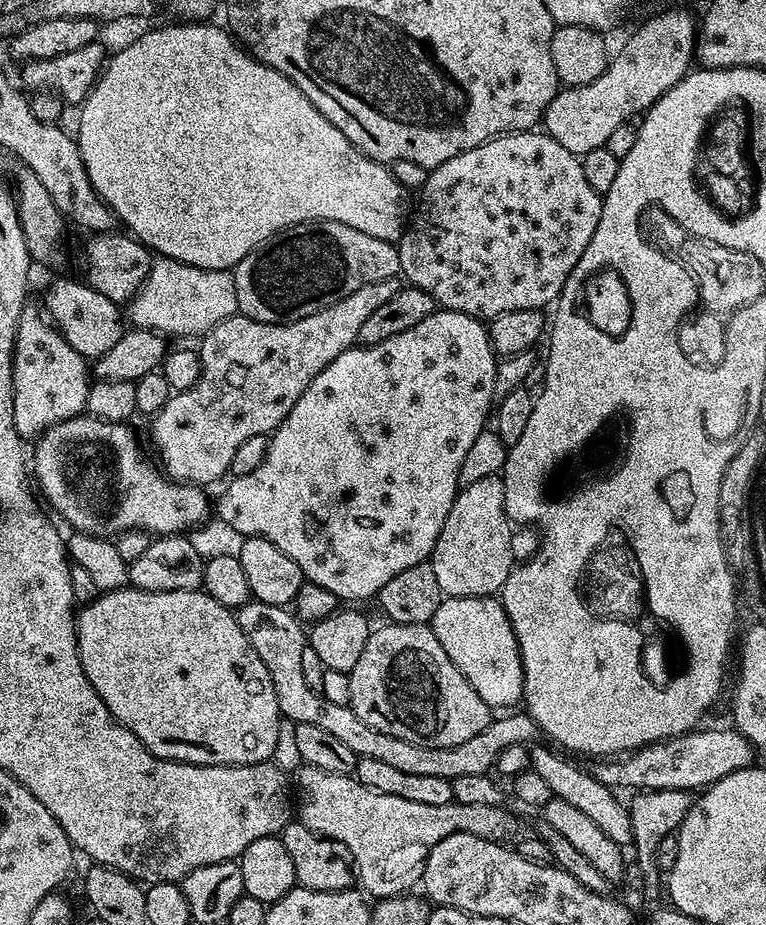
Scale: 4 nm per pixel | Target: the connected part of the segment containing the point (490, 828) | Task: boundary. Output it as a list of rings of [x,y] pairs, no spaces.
[[[308,765],[299,769],[296,778],[298,778],[296,812],[299,821],[320,836],[342,842],[350,850],[354,874],[357,883],[361,884],[359,887],[369,897],[374,896],[373,899],[376,900],[388,899],[411,891],[413,889],[411,887],[423,879],[426,858],[429,857],[430,850],[440,841],[462,835],[503,844],[523,839],[519,818],[500,804],[467,805],[452,801],[445,805],[423,805],[422,802],[407,801],[406,798],[390,794],[378,794],[377,791],[362,786],[353,775],[330,774],[328,771]]]

